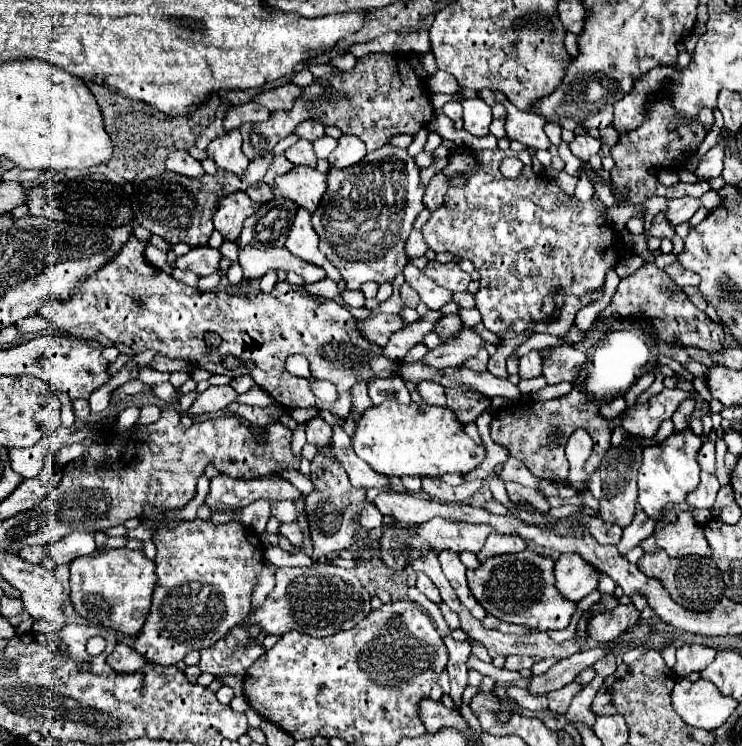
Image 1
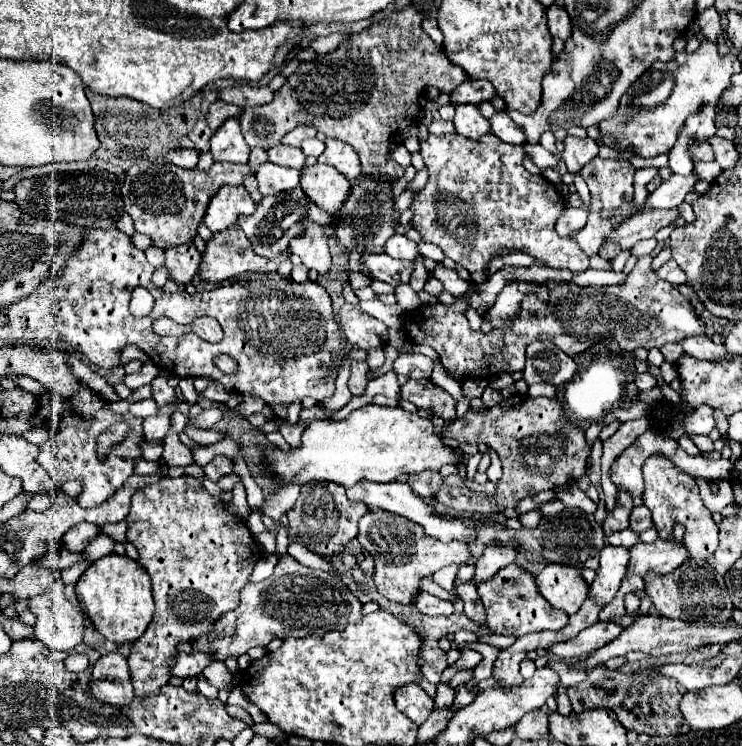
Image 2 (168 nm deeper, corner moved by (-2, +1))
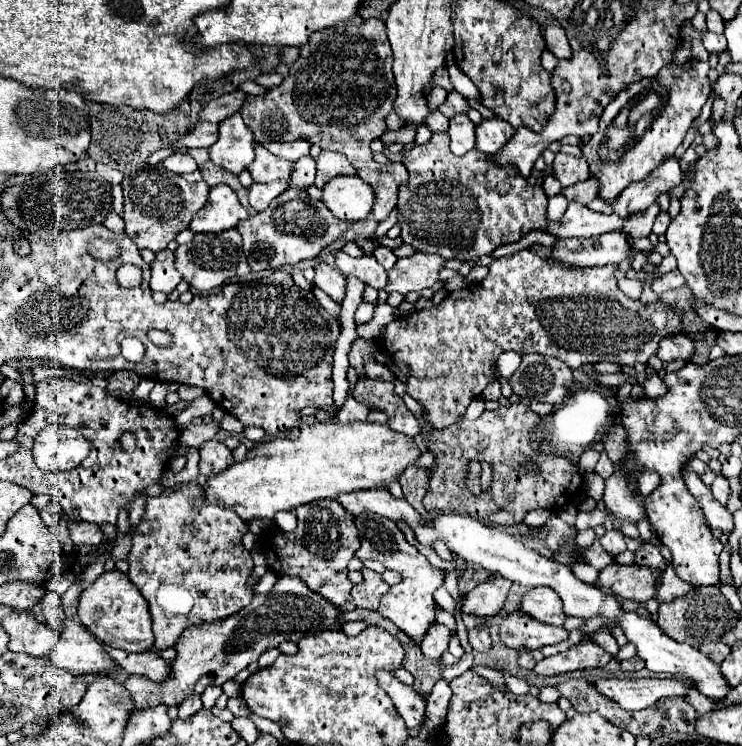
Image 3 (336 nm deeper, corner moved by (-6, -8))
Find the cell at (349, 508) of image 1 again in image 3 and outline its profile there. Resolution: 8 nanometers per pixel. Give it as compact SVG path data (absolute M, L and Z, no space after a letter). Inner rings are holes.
M334 499L312 501L312 505L300 505L296 509L298 527L292 533L284 533L280 529L268 531L270 545L274 557L266 557L266 565L276 575L294 575L300 577L308 589L320 593L324 599L332 601L332 605L340 605L340 611L356 609L350 589L352 581L348 579L348 561L354 557L360 547L358 529L354 525L354 515L342 509Z

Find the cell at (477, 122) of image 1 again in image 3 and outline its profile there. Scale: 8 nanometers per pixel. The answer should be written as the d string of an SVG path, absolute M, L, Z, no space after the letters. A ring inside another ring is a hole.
M458 113L450 119L448 127L448 137L450 137L450 151L454 155L464 155L466 151L474 149L474 123L464 115Z

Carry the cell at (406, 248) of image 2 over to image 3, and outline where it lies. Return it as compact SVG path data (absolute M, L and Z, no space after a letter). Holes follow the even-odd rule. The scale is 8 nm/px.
M374 247L374 249L372 249L372 255L376 257L376 261L380 261L380 265L382 265L386 271L392 269L394 263L396 263L396 255L394 255L392 249L388 249L388 247Z

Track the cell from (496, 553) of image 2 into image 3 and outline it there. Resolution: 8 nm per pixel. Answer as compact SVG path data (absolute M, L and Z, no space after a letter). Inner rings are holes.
M492 577L492 581L480 583L476 589L472 589L464 603L462 603L462 613L468 615L476 615L476 617L496 617L506 601L508 589L510 589L512 581L504 579L504 577Z

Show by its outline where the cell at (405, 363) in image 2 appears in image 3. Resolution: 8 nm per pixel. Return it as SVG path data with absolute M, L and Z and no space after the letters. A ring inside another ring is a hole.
M370 361L370 363L366 363L366 365L364 365L364 375L366 375L368 379L396 381L394 373L392 373L392 371L390 371L386 365L382 365L382 363L374 363L374 361Z

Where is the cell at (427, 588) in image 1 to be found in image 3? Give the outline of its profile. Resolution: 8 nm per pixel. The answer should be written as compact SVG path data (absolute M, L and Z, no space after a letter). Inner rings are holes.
M434 623L430 627L430 631L426 633L424 641L420 643L420 649L422 649L422 655L426 659L440 659L446 651L448 651L448 641L450 641L450 631L448 627L440 625L440 623Z

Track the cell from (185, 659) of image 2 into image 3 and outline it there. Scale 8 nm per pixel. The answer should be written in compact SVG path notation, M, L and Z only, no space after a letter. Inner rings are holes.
M106 647L108 655L126 671L126 673L136 673L136 675L144 675L152 681L164 681L168 677L168 661L164 661L162 657L158 657L152 651L144 651L144 653L130 653L124 649L112 649Z

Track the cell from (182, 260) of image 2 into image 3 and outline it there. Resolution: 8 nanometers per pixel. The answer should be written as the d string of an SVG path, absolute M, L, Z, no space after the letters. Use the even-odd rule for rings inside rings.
M162 249L160 253L156 253L156 259L152 261L150 269L152 269L152 279L150 279L152 291L172 293L176 285L182 281L180 273L174 267L174 255L170 249Z

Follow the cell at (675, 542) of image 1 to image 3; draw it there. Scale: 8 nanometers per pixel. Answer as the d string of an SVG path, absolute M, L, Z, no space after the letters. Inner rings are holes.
M610 565L598 573L596 587L602 593L612 595L616 599L632 599L632 601L648 601L656 593L658 573L642 565Z

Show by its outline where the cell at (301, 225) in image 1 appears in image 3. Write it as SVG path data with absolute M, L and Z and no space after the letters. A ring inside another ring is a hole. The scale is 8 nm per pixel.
M318 263L314 269L316 269L314 285L318 289L322 289L324 293L328 293L332 301L342 303L342 299L346 295L346 283L348 283L346 275L340 273L336 267L330 267L326 263Z

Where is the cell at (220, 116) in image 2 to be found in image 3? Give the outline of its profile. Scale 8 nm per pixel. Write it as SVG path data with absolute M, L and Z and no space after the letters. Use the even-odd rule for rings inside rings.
M196 123L184 137L180 137L176 143L172 143L172 149L192 149L192 147L210 147L218 137L218 125L212 123Z

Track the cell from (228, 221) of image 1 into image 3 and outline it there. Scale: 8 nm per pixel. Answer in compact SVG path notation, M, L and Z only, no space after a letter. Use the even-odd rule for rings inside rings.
M216 185L210 187L206 205L200 209L200 213L196 213L196 217L192 217L190 231L220 233L236 227L236 223L246 217L248 211L240 205L236 193L228 185Z

